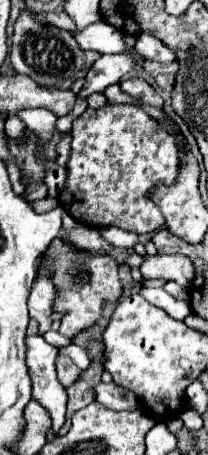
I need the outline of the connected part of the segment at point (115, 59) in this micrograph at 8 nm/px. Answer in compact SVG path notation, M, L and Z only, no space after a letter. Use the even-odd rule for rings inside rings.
M119 53L119 55L101 55L89 69L85 85L81 89L81 97L89 97L91 93L105 91L107 85L119 83L123 75L133 71L137 63L141 61L137 53L137 61L131 53Z

